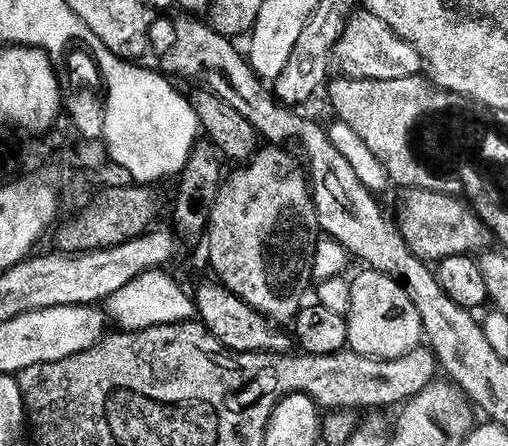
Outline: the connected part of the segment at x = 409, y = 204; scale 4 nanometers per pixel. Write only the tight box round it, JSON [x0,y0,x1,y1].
[398,189,490,265]

